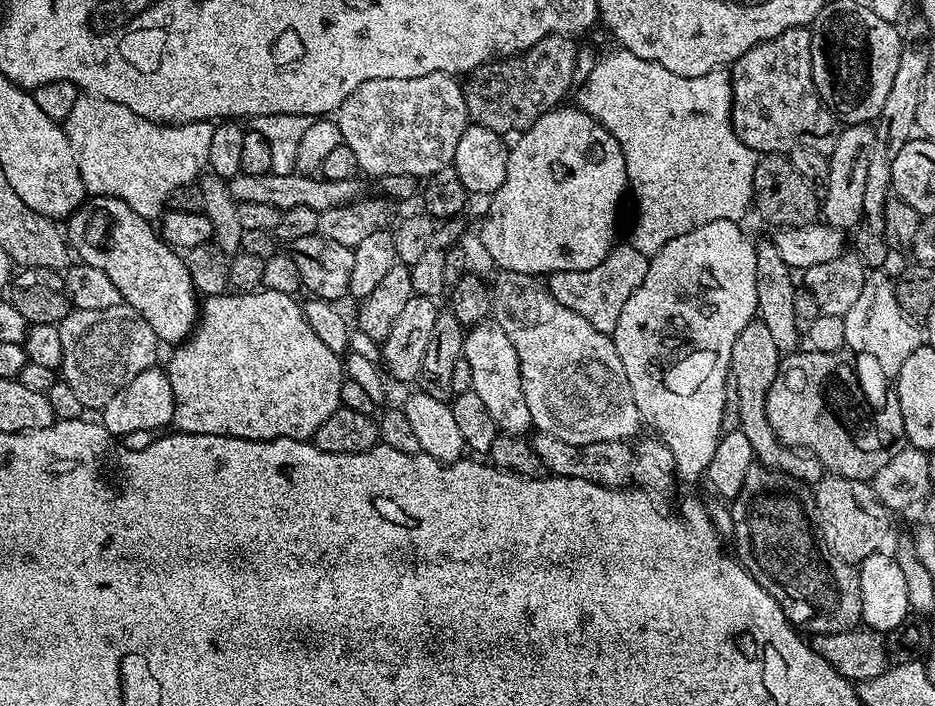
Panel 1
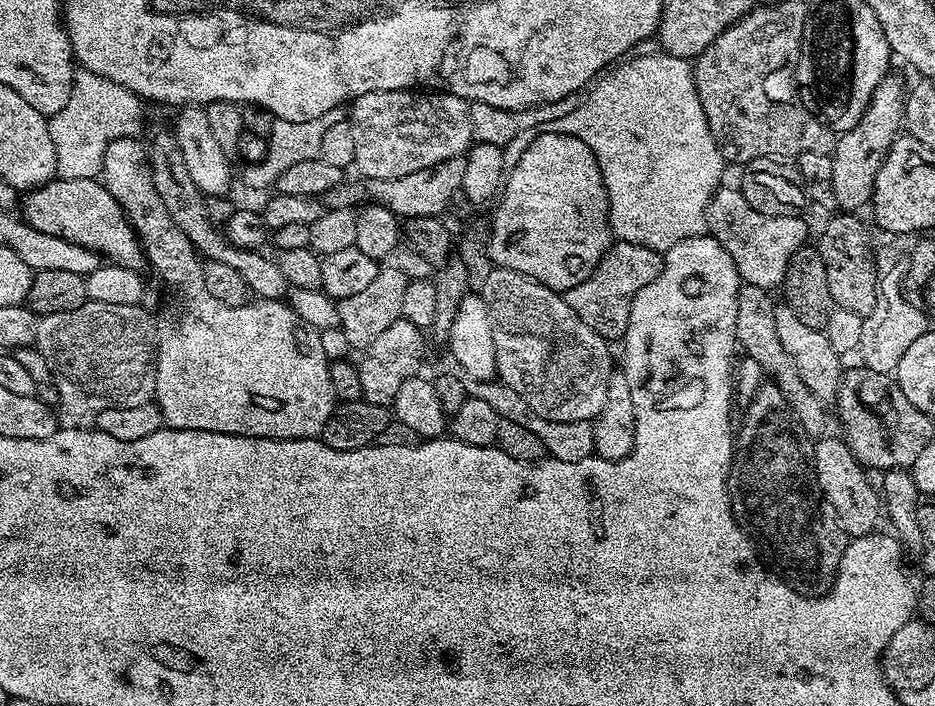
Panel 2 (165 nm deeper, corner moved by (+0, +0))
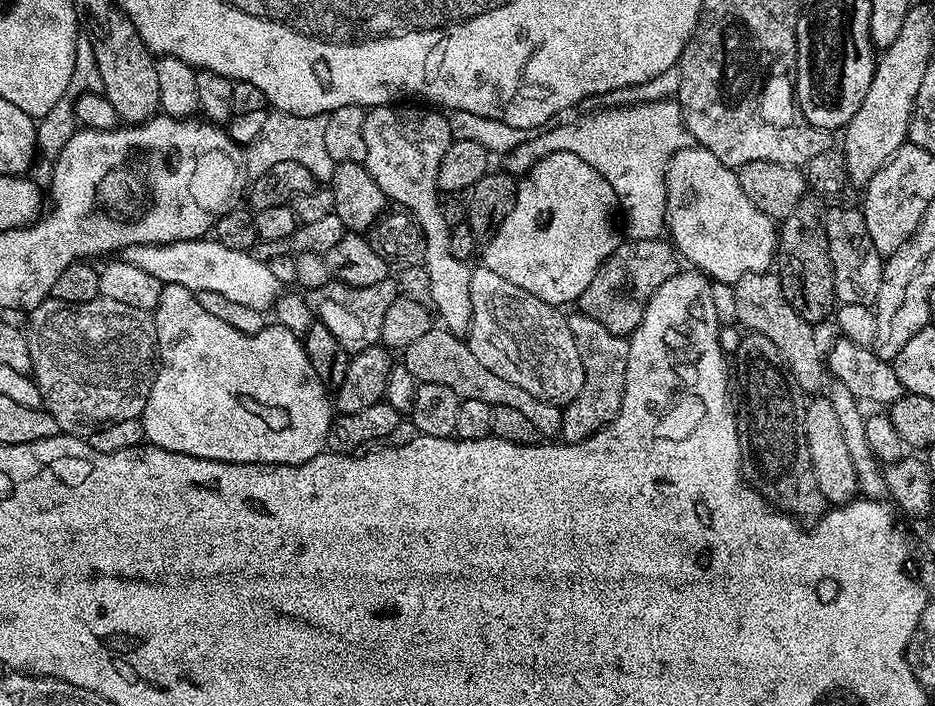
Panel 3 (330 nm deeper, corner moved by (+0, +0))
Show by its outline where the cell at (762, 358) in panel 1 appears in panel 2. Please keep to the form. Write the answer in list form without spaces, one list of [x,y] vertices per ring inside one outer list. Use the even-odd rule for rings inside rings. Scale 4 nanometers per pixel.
[[[741,283],[736,323],[736,339],[739,347],[742,352],[744,348],[744,356],[747,359],[754,359],[755,362],[760,363],[763,371],[774,378],[774,383],[780,388],[781,394],[788,399],[789,404],[793,406],[805,404],[808,408],[817,407],[818,401],[814,390],[810,390],[810,386],[802,382],[790,354],[786,354],[782,342],[778,342],[778,330],[774,330],[774,300],[768,296],[771,295],[765,289],[753,284]]]

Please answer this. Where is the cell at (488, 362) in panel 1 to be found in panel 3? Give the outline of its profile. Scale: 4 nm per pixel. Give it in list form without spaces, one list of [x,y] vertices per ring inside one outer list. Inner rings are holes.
[[[381,106],[365,111],[362,138],[366,138],[366,158],[363,164],[387,199],[393,205],[407,209],[416,225],[424,231],[422,266],[430,278],[430,298],[435,315],[448,331],[463,337],[472,321],[472,268],[450,254],[452,229],[450,220],[444,217],[444,212],[440,209],[442,193],[436,187],[438,166],[442,166],[442,158],[453,142],[449,117],[432,106],[396,107],[400,106]]]

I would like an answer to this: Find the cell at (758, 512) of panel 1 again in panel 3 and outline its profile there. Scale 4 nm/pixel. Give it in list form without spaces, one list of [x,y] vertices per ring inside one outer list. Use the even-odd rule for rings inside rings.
[[[748,332],[741,335],[740,345],[734,354],[734,384],[740,387],[740,408],[735,409],[736,437],[740,443],[740,473],[751,484],[752,489],[759,492],[763,500],[775,506],[779,511],[800,522],[815,522],[824,515],[826,501],[822,490],[814,482],[814,466],[810,466],[810,450],[806,450],[804,425],[802,423],[801,405],[796,405],[802,399],[792,377],[786,358],[770,342],[770,338],[762,338],[762,334]]]

